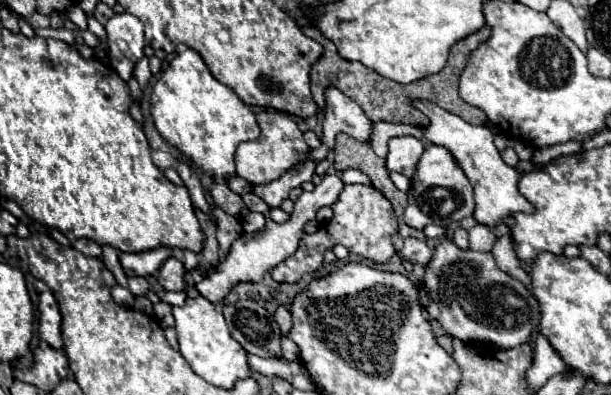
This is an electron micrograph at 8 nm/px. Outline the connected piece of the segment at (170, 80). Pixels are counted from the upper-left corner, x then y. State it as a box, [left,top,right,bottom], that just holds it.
[150,49,260,179]

